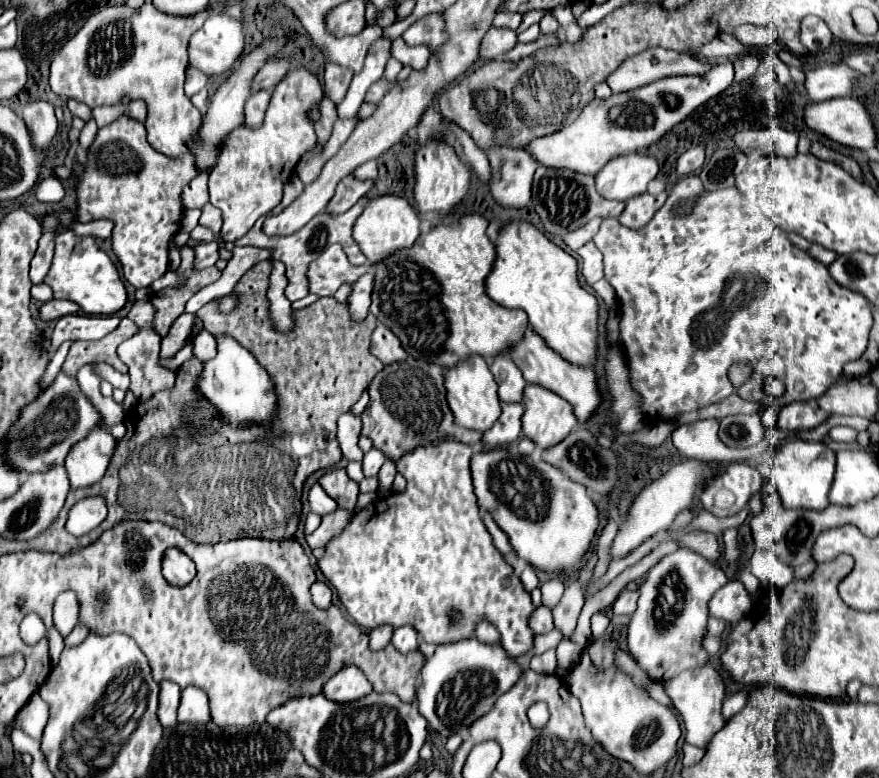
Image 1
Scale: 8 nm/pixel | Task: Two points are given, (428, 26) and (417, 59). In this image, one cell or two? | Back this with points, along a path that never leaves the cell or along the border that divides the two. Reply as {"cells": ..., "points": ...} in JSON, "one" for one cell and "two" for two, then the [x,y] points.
{"cells":"two","points":[[402,37],[404,39],[404,42],[410,46],[426,44],[430,47],[430,52],[432,53]]}

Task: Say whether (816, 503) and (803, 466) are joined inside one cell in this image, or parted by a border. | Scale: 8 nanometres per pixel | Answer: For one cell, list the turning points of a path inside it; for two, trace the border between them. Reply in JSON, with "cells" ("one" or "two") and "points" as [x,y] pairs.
{"cells":"one","points":[[811,485]]}

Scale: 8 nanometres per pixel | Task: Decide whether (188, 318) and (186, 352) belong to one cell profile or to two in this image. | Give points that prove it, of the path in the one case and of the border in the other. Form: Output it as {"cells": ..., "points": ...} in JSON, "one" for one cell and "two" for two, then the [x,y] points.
{"cells":"two","points":[[160,357],[173,358],[177,354],[177,352],[179,352],[186,345],[186,342],[188,342],[189,339]]}

